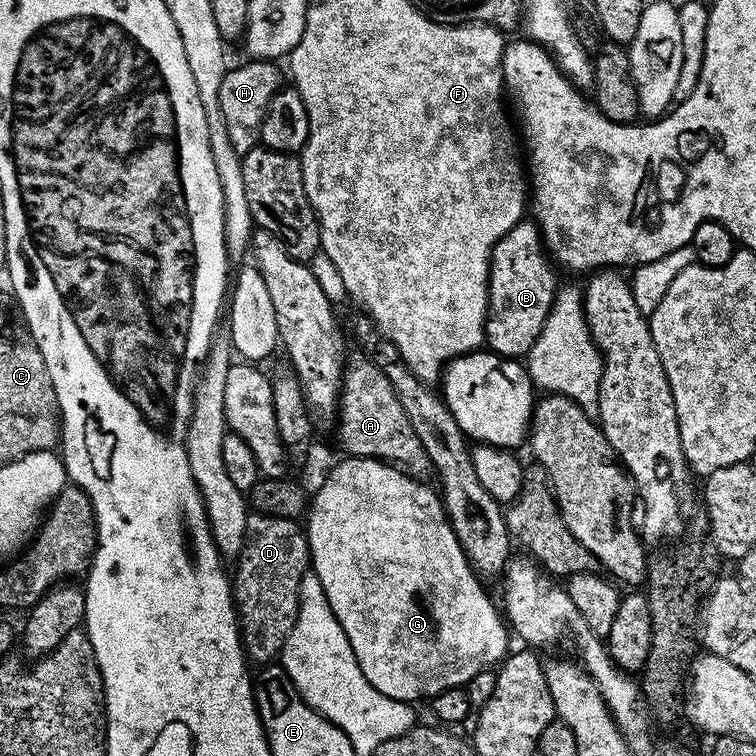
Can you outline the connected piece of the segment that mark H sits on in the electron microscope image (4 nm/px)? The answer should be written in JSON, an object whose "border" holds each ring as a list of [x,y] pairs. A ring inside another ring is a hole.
{"border":[[[255,58],[247,62],[249,64],[240,64],[237,68],[236,65],[229,67],[227,74],[222,78],[222,90],[218,90],[218,106],[222,110],[230,146],[234,146],[234,150],[241,154],[257,147],[266,110],[282,87],[279,63]]]}

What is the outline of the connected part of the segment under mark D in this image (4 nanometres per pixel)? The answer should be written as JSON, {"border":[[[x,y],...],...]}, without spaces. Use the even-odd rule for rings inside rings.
{"border":[[[253,511],[246,522],[244,548],[235,564],[236,576],[234,572],[234,579],[231,581],[232,598],[236,605],[240,640],[244,644],[247,659],[252,662],[255,660],[264,660],[260,662],[275,661],[284,648],[290,630],[294,630],[294,622],[298,618],[302,578],[310,568],[308,533],[295,520],[287,520],[281,516],[267,516],[261,512]]]}

